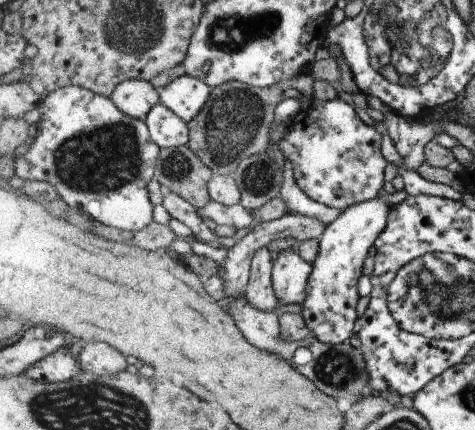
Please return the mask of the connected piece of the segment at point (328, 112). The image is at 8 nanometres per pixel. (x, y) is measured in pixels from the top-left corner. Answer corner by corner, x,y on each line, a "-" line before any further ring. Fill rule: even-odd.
337,97
326,103
316,102
315,108
310,108
308,112
298,112
289,132
280,141
280,148
283,156
293,164
295,180
307,196
329,207
345,210
382,194
387,161
381,154
381,140
381,132
365,124
357,116
353,104
347,104

